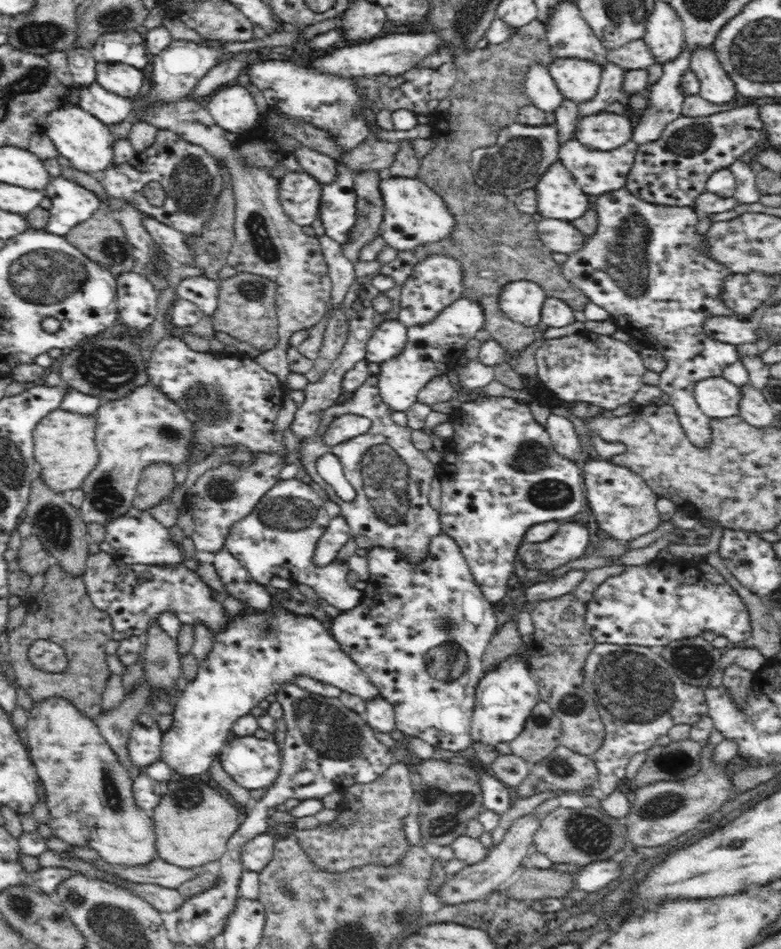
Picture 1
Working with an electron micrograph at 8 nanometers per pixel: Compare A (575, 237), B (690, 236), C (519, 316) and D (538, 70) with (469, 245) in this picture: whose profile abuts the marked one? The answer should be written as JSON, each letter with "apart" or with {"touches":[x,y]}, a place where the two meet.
{"A":{"touches":[540,240]},"B":{"touches":[574,282]},"C":{"touches":[531,281]},"D":{"touches":[525,78]}}

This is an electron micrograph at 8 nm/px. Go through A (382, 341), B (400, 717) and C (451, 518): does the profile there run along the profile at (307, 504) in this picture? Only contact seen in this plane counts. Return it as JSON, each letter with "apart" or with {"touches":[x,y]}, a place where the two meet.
{"A":"apart","B":{"touches":[356,605]},"C":"apart"}

